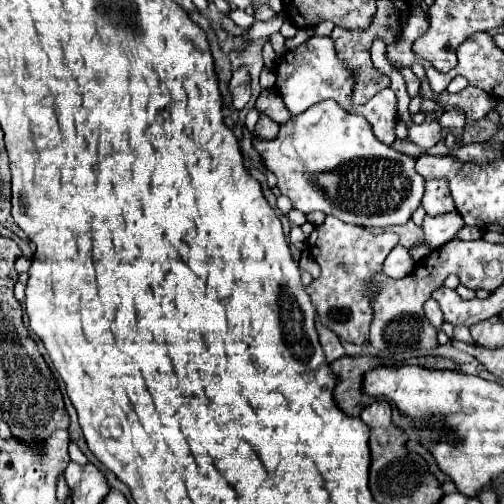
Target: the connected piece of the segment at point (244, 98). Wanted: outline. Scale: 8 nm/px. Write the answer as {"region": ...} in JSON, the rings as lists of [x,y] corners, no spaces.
{"region":[[[240,68],[232,74],[230,94],[232,94],[232,104],[236,110],[242,110],[248,104],[248,100],[250,100],[250,78],[248,78],[246,68]]]}

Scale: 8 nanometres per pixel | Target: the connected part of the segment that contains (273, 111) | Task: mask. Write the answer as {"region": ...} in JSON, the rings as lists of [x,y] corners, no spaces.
{"region":[[[272,88],[272,90],[262,90],[262,94],[260,94],[258,100],[256,100],[256,108],[258,108],[262,114],[266,114],[268,118],[272,118],[274,122],[278,122],[278,124],[288,122],[288,118],[290,118],[288,108],[284,106],[280,94],[278,94],[274,88]]]}

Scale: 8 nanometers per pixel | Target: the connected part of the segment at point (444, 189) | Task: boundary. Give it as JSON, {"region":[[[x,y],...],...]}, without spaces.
{"region":[[[444,178],[428,180],[428,182],[424,184],[422,206],[424,206],[426,214],[430,214],[430,216],[454,212],[456,206],[454,206],[452,194],[450,194],[450,190],[448,190],[448,180],[444,180]]]}

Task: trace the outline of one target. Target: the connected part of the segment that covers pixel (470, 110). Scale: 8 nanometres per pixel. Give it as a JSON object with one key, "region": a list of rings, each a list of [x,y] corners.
{"region":[[[466,86],[462,92],[456,92],[456,94],[450,94],[444,90],[442,94],[438,94],[438,102],[446,108],[454,108],[454,106],[462,108],[468,120],[480,120],[492,108],[496,108],[496,100],[488,96],[484,90],[474,86]]]}

